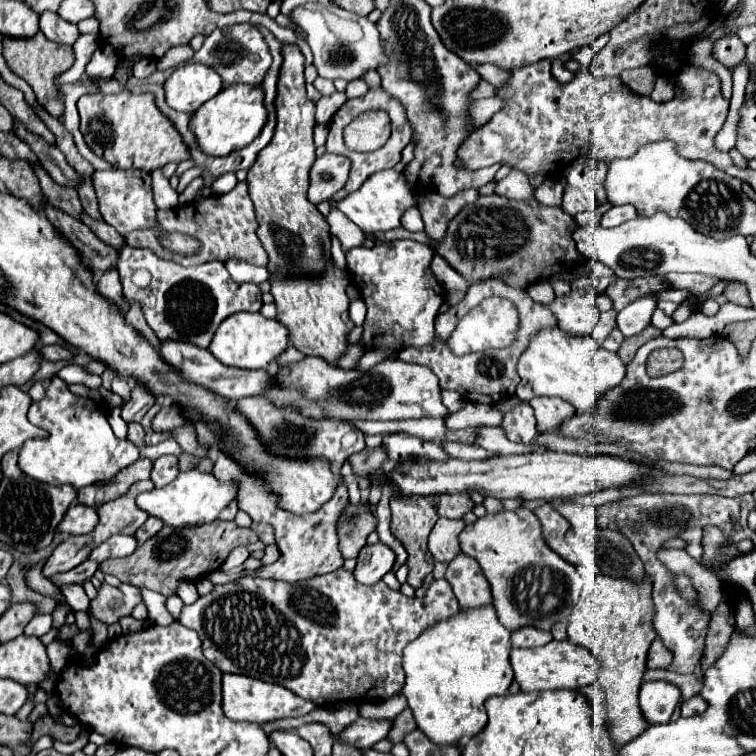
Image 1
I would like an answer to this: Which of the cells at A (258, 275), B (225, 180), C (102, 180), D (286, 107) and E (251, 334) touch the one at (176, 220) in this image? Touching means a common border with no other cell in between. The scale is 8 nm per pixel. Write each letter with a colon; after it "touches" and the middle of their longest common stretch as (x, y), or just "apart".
A: touches (245, 260)
B: touches (226, 192)
C: touches (144, 228)
D: touches (257, 223)
E: apart

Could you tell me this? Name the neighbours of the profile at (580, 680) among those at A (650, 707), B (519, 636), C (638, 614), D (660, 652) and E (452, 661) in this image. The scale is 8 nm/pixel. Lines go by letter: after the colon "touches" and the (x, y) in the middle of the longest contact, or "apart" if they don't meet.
A: apart
B: touches (533, 647)
C: touches (589, 652)
D: apart
E: touches (511, 663)

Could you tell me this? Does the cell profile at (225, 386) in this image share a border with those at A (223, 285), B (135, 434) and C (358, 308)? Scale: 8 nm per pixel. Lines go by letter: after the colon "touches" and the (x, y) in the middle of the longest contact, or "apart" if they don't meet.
A: touches (185, 342)
B: apart
C: apart

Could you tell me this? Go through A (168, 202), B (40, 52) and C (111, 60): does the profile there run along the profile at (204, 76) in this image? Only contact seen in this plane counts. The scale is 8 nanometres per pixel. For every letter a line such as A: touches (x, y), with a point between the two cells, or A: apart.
A: apart
B: apart
C: apart

